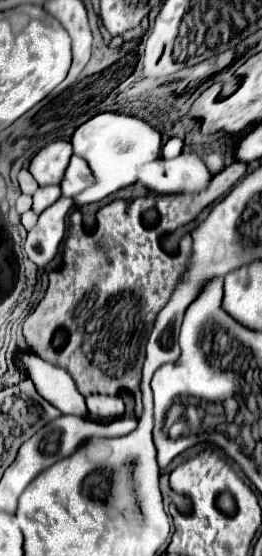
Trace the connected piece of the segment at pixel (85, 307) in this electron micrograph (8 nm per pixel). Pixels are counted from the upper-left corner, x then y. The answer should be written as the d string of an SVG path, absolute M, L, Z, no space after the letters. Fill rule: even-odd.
M234 162L226 166L222 172L214 174L208 188L198 194L158 194L158 196L142 196L126 202L124 198L116 198L110 204L102 206L96 212L94 230L86 230L82 222L82 214L74 210L70 214L68 238L64 242L62 268L50 272L50 286L36 306L36 310L24 320L24 338L34 354L62 366L74 378L80 394L108 394L118 396L122 392L130 392L136 400L136 418L142 414L140 400L140 374L142 374L142 354L146 348L146 338L150 334L150 326L154 326L154 318L162 306L170 300L170 294L180 282L182 270L190 258L192 238L190 234L180 234L178 230L192 222L208 204L228 194L232 186L246 174L244 162ZM60 334L60 346L54 348L52 340Z

